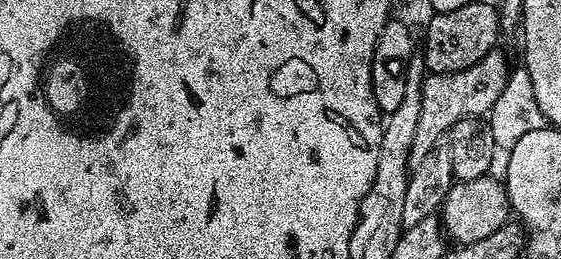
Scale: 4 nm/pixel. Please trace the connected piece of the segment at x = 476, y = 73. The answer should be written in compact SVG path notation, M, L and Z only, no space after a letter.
M494 49L487 53L475 65L467 69L452 71L446 75L426 74L421 83L421 108L419 109L419 126L415 128L415 141L411 141L410 164L423 161L427 153L460 119L488 116L503 93L511 72L511 65L505 60L501 49Z

